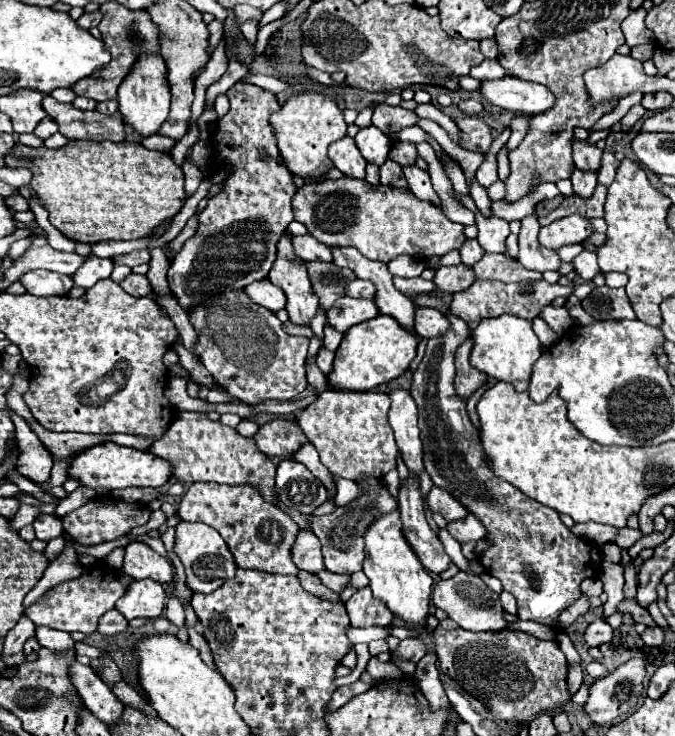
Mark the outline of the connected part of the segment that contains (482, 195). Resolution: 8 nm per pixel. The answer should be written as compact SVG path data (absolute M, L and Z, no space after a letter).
M477 178L471 182L469 194L471 194L473 202L477 204L477 208L479 208L485 216L491 216L491 212L489 212L489 204L491 204L491 200L489 200L489 196L487 196L487 190L477 182Z

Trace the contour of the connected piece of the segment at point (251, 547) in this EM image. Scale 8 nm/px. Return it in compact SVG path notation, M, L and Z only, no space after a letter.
M195 482L181 498L179 516L187 522L203 522L213 526L227 542L239 568L255 568L273 574L297 574L297 566L291 562L291 546L299 526L281 508L267 504L251 486Z

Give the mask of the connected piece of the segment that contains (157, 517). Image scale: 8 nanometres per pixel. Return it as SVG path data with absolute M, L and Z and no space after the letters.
M155 510L155 512L151 512L149 522L147 522L147 524L143 524L141 528L135 528L133 532L129 532L129 536L127 536L127 538L137 538L137 536L143 536L143 534L147 534L147 532L151 532L151 530L157 530L165 520L167 520L167 518L165 518L165 514L163 514L161 510Z

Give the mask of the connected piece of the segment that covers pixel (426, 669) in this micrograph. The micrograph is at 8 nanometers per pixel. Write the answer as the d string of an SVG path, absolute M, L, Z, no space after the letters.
M427 652L419 660L417 670L415 670L415 680L417 680L419 688L421 688L421 692L427 696L429 706L433 708L433 712L451 706L451 702L449 702L449 698L447 698L447 694L443 690L443 684L441 684L435 660L437 660L435 652Z

